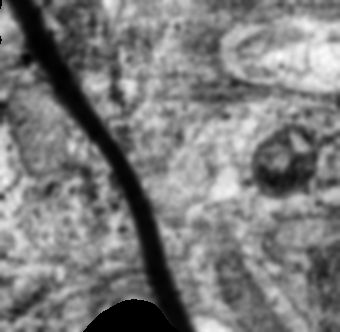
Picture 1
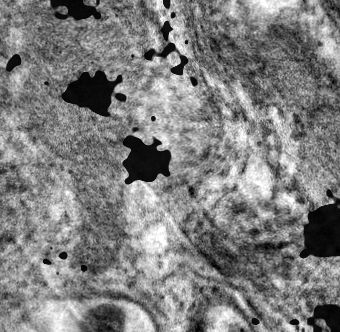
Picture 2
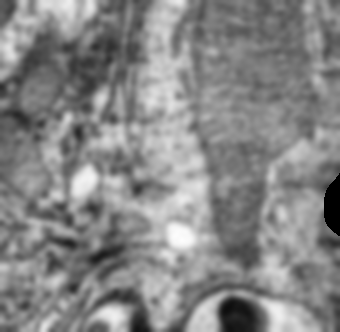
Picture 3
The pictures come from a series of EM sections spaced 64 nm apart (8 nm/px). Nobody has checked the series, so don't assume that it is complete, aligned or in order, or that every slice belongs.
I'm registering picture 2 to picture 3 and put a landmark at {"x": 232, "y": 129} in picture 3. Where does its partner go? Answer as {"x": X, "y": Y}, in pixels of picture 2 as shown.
{"x": 95, "y": 127}

